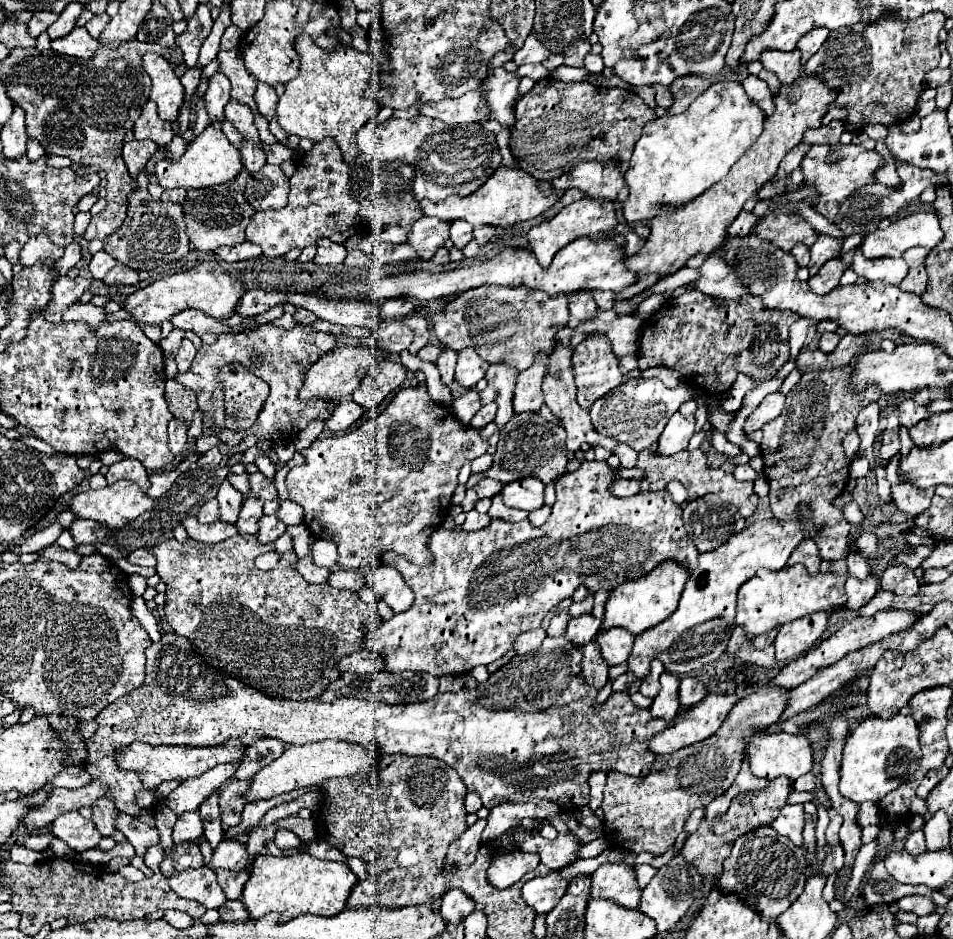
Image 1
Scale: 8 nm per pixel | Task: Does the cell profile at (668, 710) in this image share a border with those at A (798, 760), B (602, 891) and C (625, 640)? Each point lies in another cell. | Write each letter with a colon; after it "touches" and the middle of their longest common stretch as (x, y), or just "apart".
A: apart
B: apart
C: apart

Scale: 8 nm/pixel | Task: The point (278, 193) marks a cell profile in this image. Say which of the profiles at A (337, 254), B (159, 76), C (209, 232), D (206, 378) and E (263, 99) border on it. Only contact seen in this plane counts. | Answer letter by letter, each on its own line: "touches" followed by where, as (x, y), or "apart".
A: apart
B: apart
C: touches (249, 202)
D: apart
E: apart

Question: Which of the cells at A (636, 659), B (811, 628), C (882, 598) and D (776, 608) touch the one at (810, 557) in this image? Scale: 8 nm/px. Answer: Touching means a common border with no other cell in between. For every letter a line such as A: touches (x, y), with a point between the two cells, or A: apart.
A: touches (794, 549)
B: apart
C: apart
D: touches (805, 567)

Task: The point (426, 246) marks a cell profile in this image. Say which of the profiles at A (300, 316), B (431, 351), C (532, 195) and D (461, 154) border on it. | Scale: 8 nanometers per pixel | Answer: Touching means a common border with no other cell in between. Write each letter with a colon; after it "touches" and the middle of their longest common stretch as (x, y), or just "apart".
A: apart
B: apart
C: touches (436, 217)
D: touches (412, 223)

